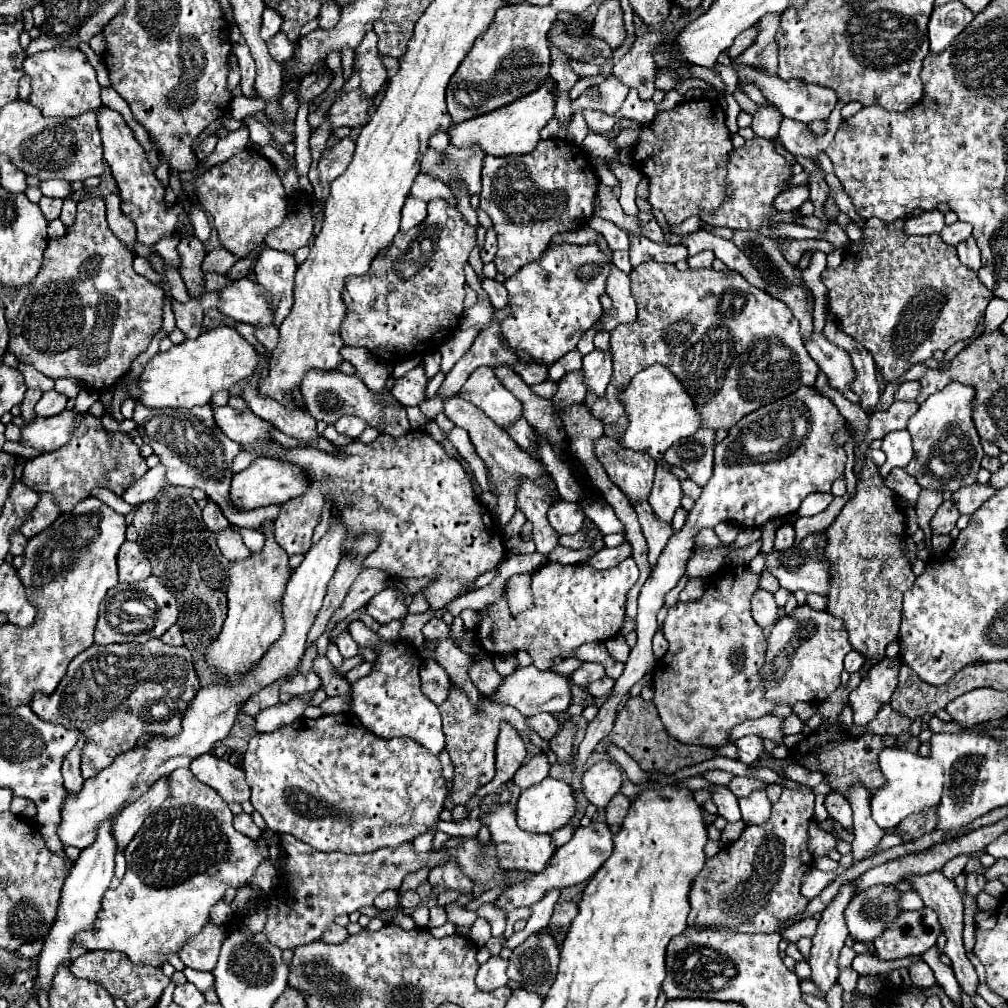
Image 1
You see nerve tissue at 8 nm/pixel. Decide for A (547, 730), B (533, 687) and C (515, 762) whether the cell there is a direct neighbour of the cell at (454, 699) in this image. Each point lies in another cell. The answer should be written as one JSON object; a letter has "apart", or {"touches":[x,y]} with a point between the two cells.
{"A":{"touches":[534,731]},"B":{"touches":[506,704]},"C":{"touches":[494,757]}}

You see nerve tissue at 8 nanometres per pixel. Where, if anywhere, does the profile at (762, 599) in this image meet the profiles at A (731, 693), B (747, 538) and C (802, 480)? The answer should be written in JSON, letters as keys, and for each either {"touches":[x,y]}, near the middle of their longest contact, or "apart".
{"A":{"touches":[751,610]},"B":"apart","C":"apart"}

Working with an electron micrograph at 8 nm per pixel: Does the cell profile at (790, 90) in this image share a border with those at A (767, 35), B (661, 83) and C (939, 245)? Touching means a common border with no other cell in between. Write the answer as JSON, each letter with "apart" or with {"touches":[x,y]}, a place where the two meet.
{"A":{"touches":[758,70]},"B":"apart","C":"apart"}

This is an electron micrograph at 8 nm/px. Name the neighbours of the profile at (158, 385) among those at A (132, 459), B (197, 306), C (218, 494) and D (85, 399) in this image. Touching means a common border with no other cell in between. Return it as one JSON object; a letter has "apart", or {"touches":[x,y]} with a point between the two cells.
{"A":"apart","B":{"touches":[194,338]},"C":{"touches":[172,407]},"D":"apart"}

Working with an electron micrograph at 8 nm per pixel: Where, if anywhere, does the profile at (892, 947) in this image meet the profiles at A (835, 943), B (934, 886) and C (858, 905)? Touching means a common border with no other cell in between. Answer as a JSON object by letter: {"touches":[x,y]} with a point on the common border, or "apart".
{"A":"apart","B":{"touches":[936,914]},"C":{"touches":[884,925]}}

